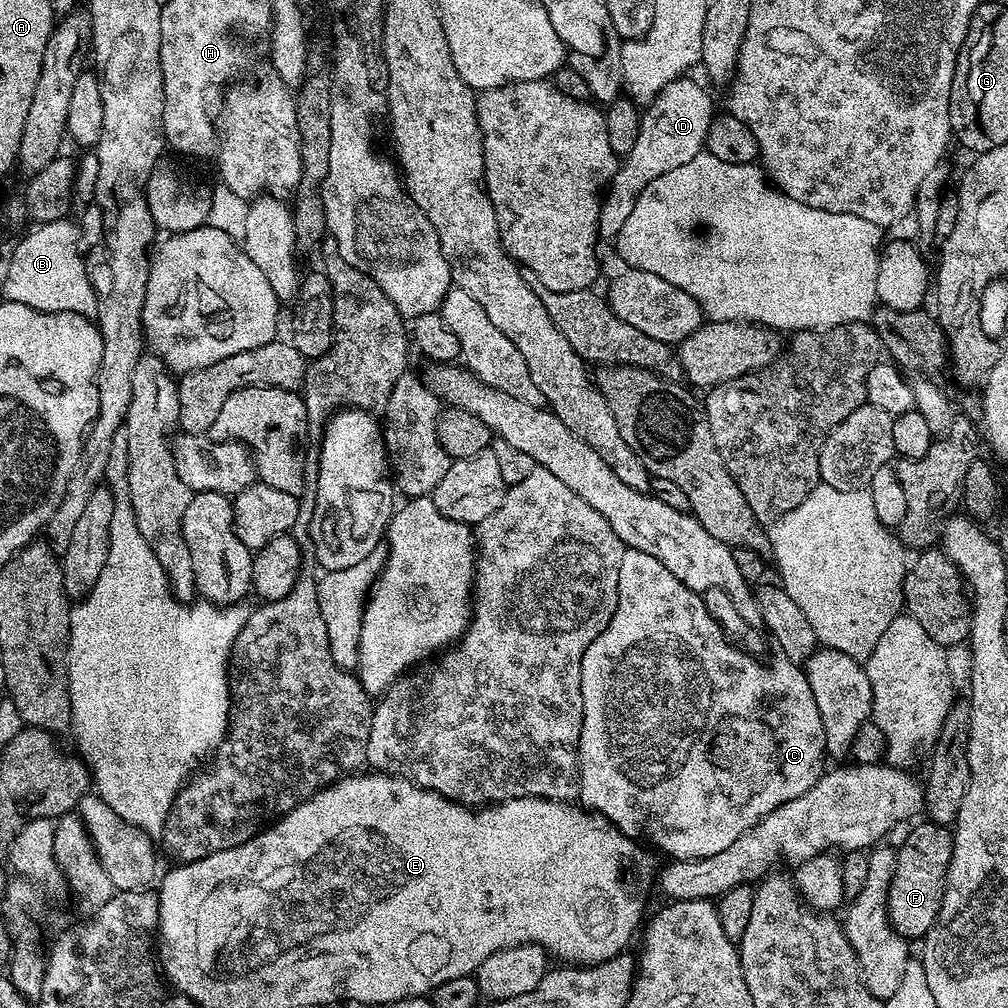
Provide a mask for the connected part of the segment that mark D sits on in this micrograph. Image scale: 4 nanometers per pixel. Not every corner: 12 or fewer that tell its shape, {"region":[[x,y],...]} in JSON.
{"region":[[698,81],[643,109],[634,148],[600,202],[615,241],[650,182],[705,151],[714,115]]}

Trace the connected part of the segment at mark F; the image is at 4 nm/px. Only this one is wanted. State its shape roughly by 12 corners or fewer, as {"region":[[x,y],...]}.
{"region":[[911,825],[896,848],[888,917],[909,942],[934,926],[953,829]]}

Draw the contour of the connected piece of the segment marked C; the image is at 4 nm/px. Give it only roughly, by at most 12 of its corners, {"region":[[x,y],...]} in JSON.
{"region":[[625,547],[579,803],[672,860],[826,768],[803,667]]}

